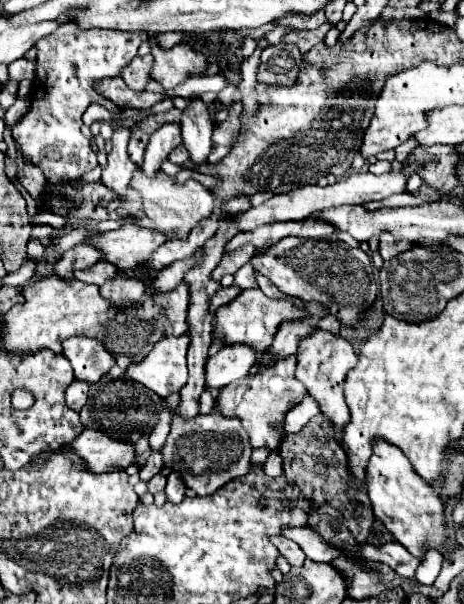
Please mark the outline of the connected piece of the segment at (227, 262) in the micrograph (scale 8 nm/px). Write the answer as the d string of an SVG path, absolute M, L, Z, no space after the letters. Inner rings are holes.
M243 245L241 249L235 249L233 253L225 253L223 255L223 259L219 261L219 265L213 269L213 273L211 273L211 279L215 279L215 281L221 281L221 277L223 275L227 275L227 273L237 273L237 269L239 267L243 267L247 261L249 261L249 257L253 257L253 245Z

